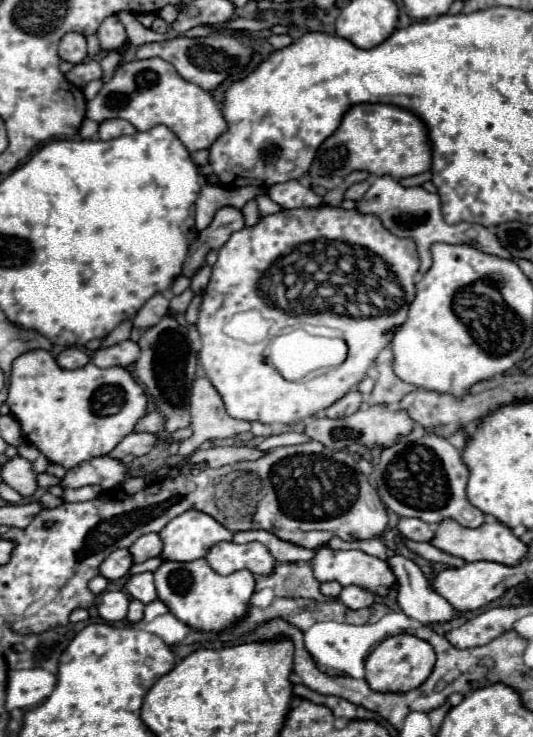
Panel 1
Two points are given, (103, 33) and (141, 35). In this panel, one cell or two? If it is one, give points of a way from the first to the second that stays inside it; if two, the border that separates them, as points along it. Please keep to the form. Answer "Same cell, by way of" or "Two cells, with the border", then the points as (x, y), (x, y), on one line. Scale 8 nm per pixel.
Two cells, with the border (116, 15), (119, 21), (121, 21), (122, 25), (124, 25), (128, 36), (127, 44), (125, 44), (123, 48), (120, 48), (118, 50)

